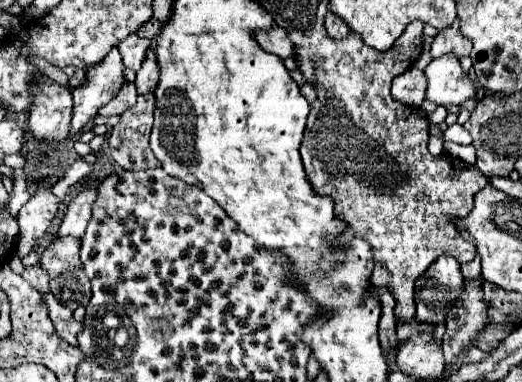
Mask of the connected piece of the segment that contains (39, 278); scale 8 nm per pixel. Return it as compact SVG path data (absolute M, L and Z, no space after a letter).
M33 265L33 267L27 267L21 275L23 275L23 279L41 295L41 305L45 305L45 297L47 297L47 293L49 293L47 273L41 271L39 265Z

